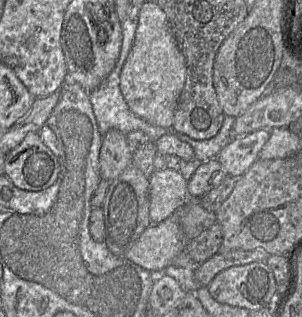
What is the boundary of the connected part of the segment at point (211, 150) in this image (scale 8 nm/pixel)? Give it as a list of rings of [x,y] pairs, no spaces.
[[[225,116],[219,132],[208,140],[194,140],[182,133],[175,133],[176,136],[188,143],[194,150],[195,158],[201,162],[217,158],[219,152],[231,140],[231,131],[236,117]]]

